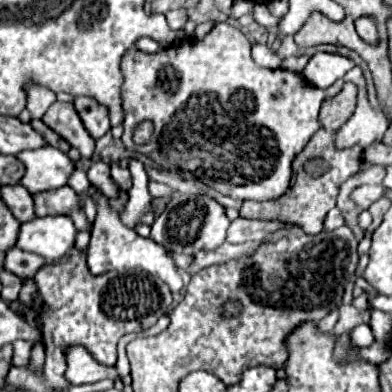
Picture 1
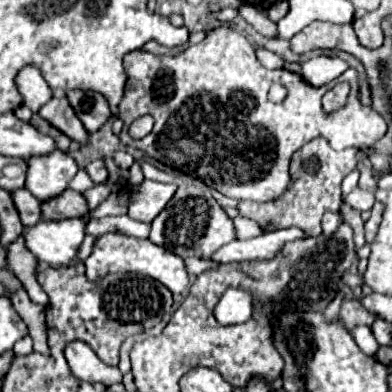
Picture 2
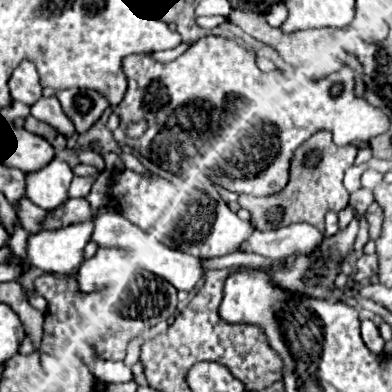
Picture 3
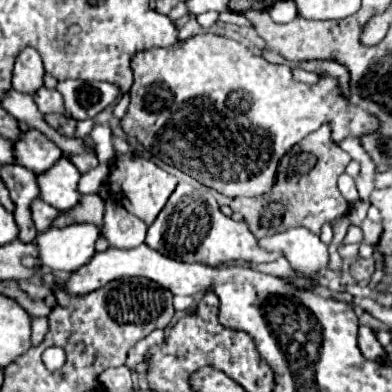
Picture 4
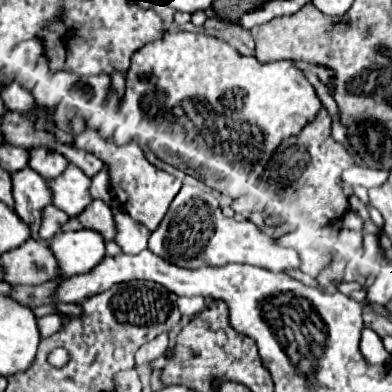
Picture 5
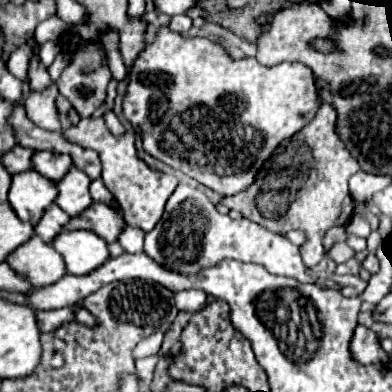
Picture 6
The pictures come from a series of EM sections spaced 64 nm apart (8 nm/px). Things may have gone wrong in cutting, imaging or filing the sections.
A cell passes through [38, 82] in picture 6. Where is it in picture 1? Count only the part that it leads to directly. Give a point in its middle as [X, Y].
[63, 117]

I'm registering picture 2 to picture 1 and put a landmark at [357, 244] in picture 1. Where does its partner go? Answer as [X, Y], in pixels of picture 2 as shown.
[357, 244]

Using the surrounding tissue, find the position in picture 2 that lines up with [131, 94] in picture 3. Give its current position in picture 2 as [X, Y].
[135, 89]

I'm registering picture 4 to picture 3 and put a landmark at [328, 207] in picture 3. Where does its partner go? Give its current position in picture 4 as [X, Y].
[324, 212]

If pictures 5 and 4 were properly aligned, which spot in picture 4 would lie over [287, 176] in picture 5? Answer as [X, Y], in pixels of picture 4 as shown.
[291, 178]

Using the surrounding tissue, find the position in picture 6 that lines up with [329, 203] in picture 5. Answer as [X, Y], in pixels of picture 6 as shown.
[333, 205]

